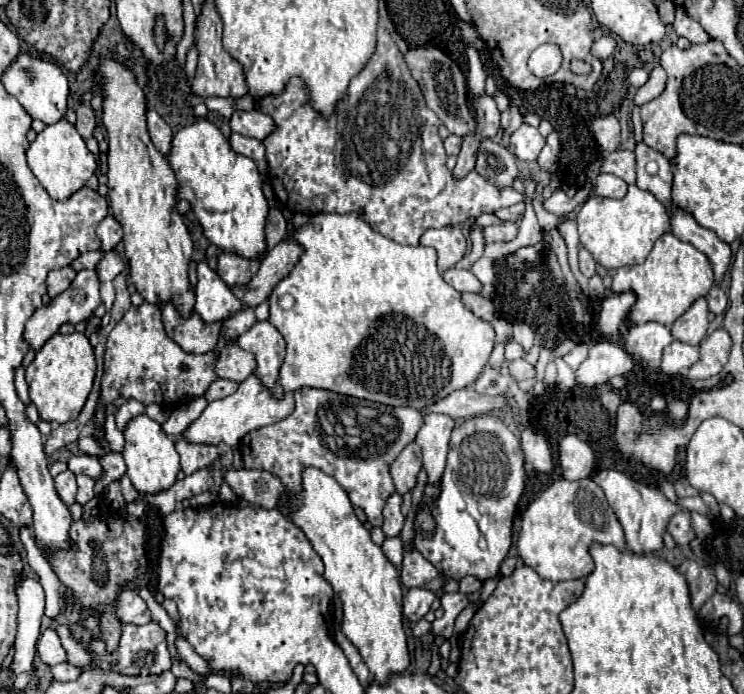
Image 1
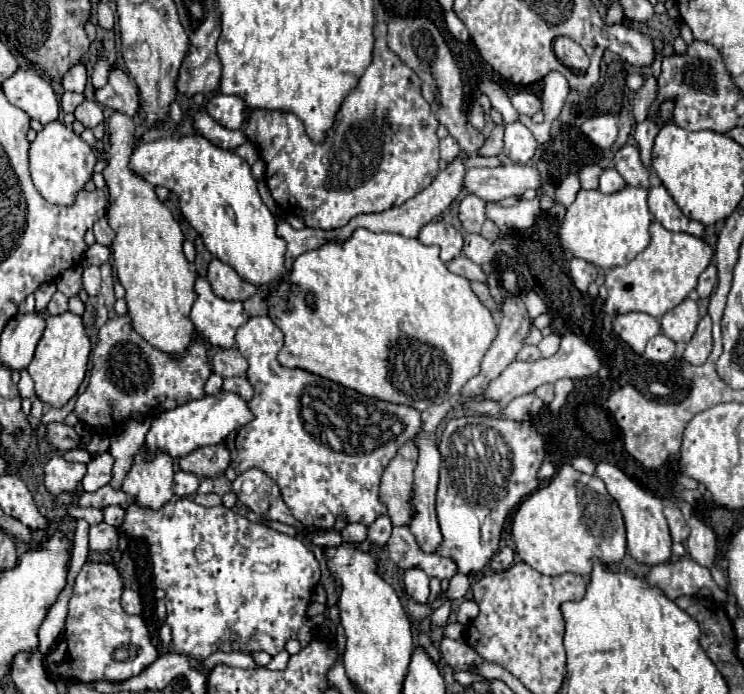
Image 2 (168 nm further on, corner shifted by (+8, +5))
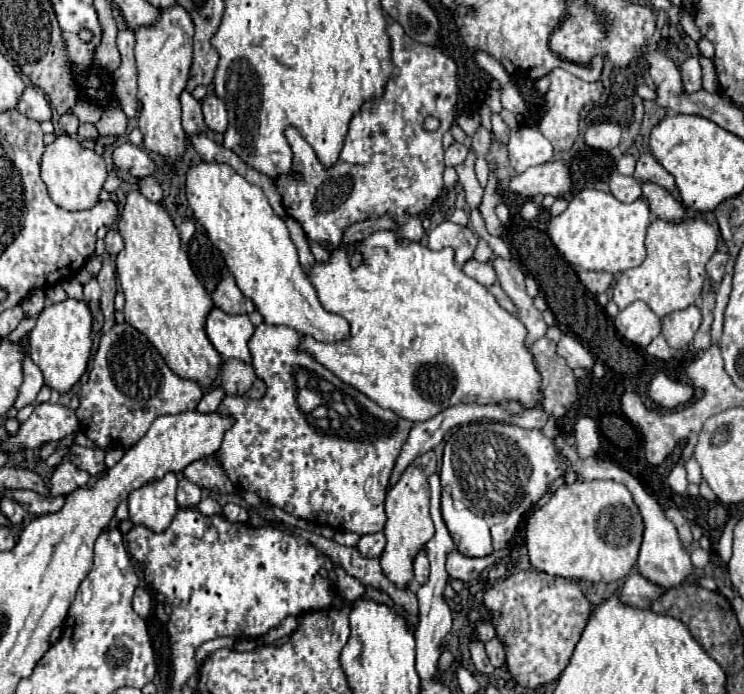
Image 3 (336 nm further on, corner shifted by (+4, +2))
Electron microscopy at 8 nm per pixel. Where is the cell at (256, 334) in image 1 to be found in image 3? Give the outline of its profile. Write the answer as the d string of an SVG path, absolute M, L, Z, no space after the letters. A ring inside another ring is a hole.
M261 323L255 329L249 341L249 351L253 355L257 377L263 379L267 385L267 393L259 400L245 396L226 396L221 401L217 411L223 417L235 419L235 423L227 429L221 447L213 457L219 459L219 465L235 485L239 485L245 491L257 493L265 503L275 505L299 519L307 519L315 525L327 525L337 531L353 531L357 535L377 533L385 527L387 521L383 501L387 495L391 467L395 465L395 459L413 423L395 415L389 409L379 407L367 395L343 383L327 367L317 363L311 353L299 351L299 343L301 335L291 327ZM311 379L323 379L333 385L333 391L329 395L331 405L323 407L321 403L321 407L313 409L311 413L305 413L297 403L297 393L301 383L313 389Z

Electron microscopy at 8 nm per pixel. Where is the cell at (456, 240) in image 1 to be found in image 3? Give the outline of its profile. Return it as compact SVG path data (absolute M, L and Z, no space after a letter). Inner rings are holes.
M443 221L441 225L429 231L429 249L439 251L451 247L455 251L455 263L459 267L463 267L473 257L477 241L477 235L469 227L451 221Z

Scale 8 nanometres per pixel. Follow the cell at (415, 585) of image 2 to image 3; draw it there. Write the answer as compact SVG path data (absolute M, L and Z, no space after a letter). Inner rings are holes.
M419 551L419 555L415 557L415 581L419 585L427 583L427 575L429 575L429 559L425 551Z

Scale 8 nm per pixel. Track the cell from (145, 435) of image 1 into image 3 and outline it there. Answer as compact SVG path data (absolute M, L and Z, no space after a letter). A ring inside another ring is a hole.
M167 473L163 479L133 491L127 499L129 519L135 525L143 525L155 533L163 533L171 525L179 509L175 501L175 489L177 477L175 473Z

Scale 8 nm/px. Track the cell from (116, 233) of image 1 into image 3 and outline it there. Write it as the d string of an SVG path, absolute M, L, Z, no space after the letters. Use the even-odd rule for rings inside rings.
M109 229L107 231L107 237L105 237L105 251L109 253L109 255L117 255L121 249L123 249L123 239L121 239L121 235L115 231L115 229Z

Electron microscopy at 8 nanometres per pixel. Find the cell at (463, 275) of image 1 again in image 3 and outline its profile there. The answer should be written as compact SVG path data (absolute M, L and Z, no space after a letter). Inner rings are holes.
M475 259L467 261L463 265L463 271L469 277L473 277L475 281L479 281L481 285L485 285L485 287L491 287L495 283L495 279L497 279L495 277L495 271L493 271L493 267L489 263L481 263L481 261L475 261Z

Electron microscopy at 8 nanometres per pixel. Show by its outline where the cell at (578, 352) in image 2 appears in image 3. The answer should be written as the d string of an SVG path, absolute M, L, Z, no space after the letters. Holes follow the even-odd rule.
M563 335L561 341L557 343L559 347L559 355L563 355L567 359L567 365L571 369L575 367L585 367L585 369L591 369L593 367L593 355L571 335Z

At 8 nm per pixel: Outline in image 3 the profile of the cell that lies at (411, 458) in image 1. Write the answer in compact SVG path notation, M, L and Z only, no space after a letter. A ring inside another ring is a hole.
M427 451L407 467L407 471L401 475L399 483L389 489L385 499L385 513L387 523L383 527L383 535L387 539L383 555L379 557L383 575L397 587L407 589L413 581L413 559L415 555L425 547L425 543L433 537L433 521L429 515L429 477L437 471L437 455L433 451Z

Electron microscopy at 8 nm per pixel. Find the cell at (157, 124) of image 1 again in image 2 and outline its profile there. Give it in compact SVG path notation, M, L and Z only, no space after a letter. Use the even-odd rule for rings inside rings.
M117 66L111 70L109 82L103 88L95 90L95 100L101 106L109 106L127 116L135 116L139 112L139 92L133 80Z

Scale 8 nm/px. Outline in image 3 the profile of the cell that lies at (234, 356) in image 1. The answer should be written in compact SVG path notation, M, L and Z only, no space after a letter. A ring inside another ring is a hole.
M229 359L221 369L221 387L225 395L245 395L255 381L255 371L249 363Z

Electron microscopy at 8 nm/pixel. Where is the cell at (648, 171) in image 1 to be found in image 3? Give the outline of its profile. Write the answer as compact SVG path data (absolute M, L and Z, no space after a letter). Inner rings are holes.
M695 55L687 57L685 63L681 65L681 77L683 77L683 87L687 87L687 91L701 89L701 65Z

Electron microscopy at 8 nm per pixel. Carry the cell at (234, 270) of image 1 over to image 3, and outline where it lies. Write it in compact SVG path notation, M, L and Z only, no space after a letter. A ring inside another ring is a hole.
M231 275L217 285L213 293L213 303L227 315L251 315L255 311L255 305L245 299Z

